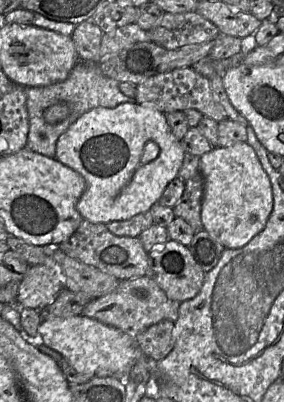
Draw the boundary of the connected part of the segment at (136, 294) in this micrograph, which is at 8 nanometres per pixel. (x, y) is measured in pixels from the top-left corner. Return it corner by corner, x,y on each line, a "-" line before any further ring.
142,276
120,281
113,292
91,300
81,315
119,329
135,339
151,325
163,320
175,322
179,315
180,303
169,299
155,281

